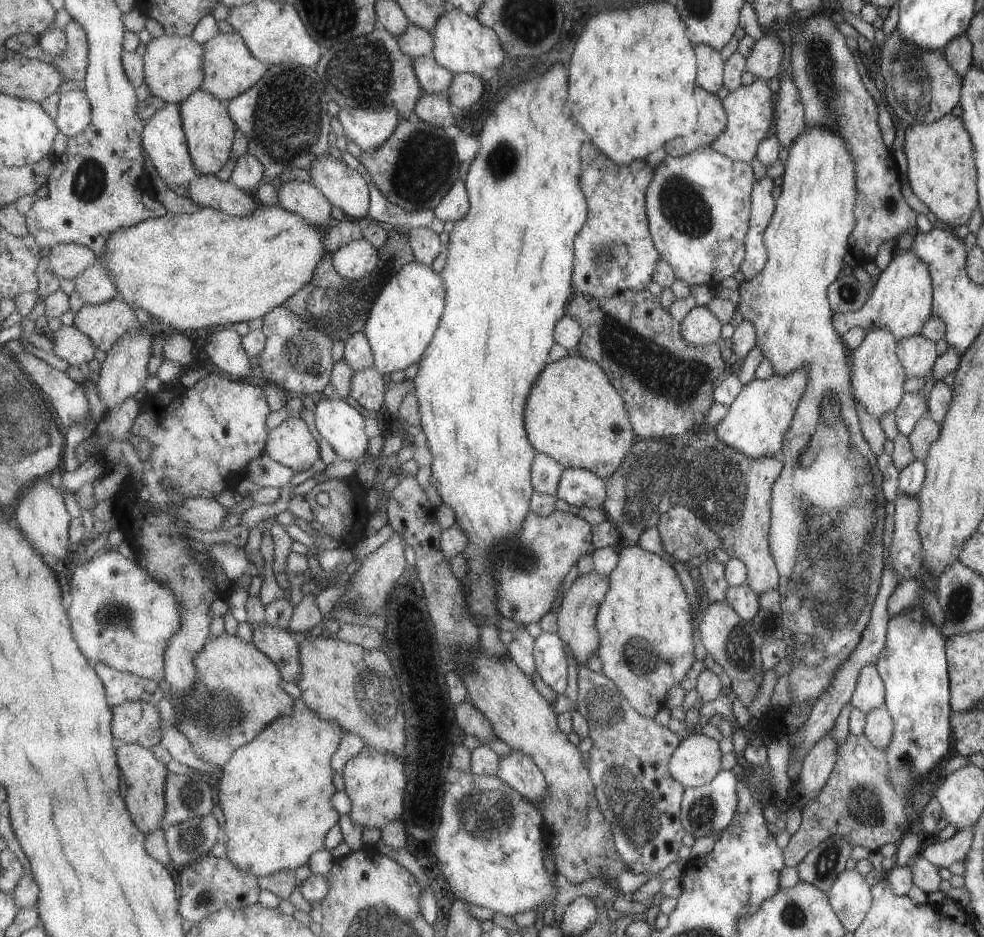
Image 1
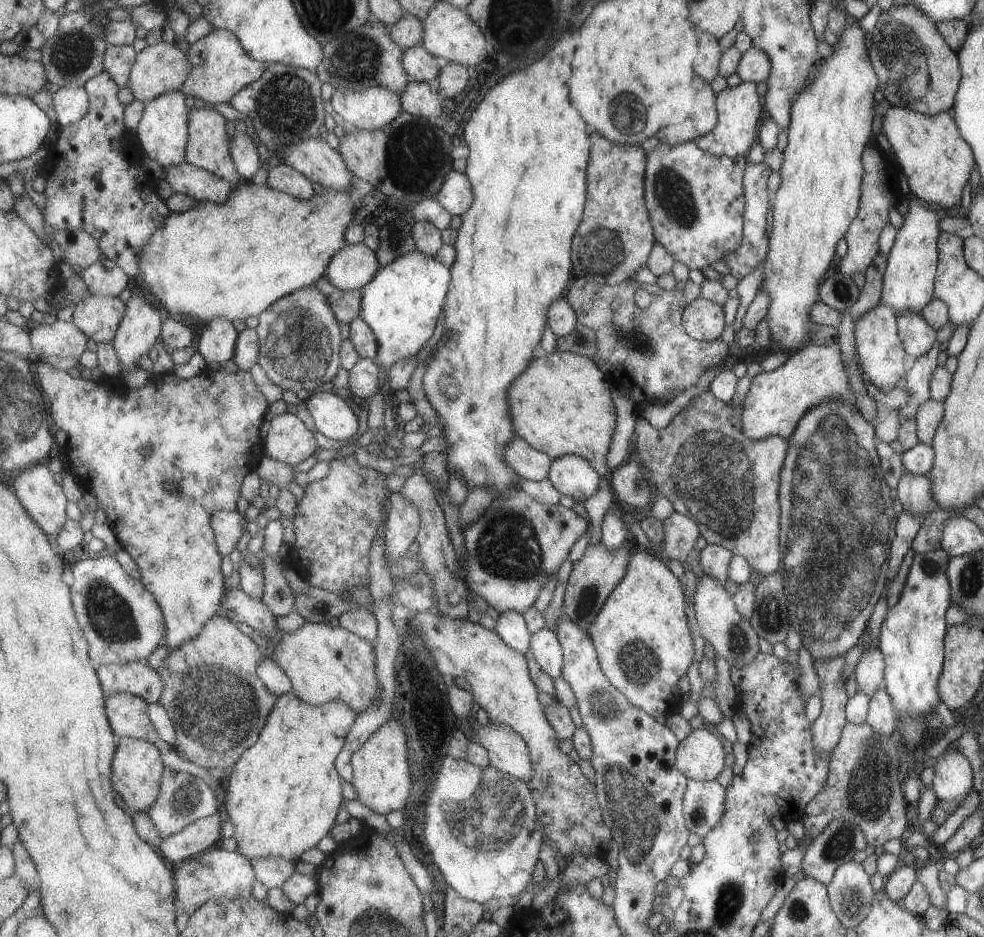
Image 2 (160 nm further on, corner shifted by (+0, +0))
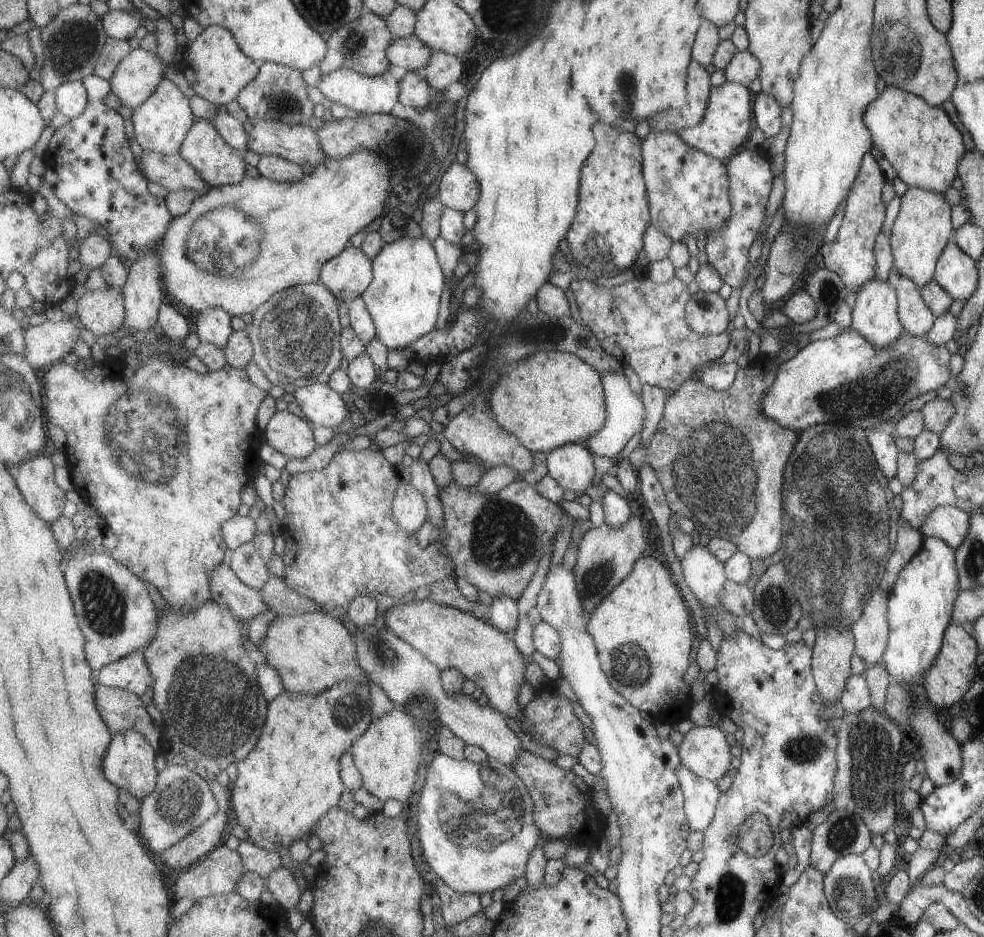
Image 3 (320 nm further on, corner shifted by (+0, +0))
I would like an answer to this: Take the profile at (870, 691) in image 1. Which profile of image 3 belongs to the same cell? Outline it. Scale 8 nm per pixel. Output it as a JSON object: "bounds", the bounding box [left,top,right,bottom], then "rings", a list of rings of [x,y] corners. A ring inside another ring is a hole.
{"bounds":[850,589,888,667],"rings":[[[881,589],[873,592],[869,598],[869,602],[863,608],[859,620],[850,628],[851,634],[854,636],[854,652],[865,663],[865,667],[882,661],[881,658],[888,635],[886,608],[886,594]]]}

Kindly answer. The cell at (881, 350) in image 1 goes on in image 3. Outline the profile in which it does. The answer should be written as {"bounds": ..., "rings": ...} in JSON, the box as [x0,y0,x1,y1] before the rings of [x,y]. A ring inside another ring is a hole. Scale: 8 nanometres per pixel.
{"bounds":[850,279,902,348],"rings":[[[879,279],[866,280],[856,292],[850,328],[877,348],[890,347],[902,336],[902,323],[898,319],[897,293],[886,282]]]}

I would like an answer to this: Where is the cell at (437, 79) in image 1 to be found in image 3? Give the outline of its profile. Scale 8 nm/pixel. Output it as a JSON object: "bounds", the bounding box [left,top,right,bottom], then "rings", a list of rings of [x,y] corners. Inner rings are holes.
{"bounds":[386,34,434,73],"rings":[[[416,34],[405,38],[398,38],[386,50],[390,64],[402,66],[407,71],[420,71],[424,73],[430,63],[434,50],[425,44]]]}

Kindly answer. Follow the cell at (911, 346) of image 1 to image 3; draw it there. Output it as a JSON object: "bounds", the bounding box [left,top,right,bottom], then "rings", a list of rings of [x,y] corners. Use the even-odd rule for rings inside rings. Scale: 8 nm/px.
{"bounds":[885,267,934,335],"rings":[[[891,267],[885,280],[897,293],[897,311],[898,319],[902,323],[902,332],[908,335],[925,335],[934,324],[934,313],[927,308],[926,301],[922,299],[922,295],[918,286],[910,278],[901,276],[895,267]]]}

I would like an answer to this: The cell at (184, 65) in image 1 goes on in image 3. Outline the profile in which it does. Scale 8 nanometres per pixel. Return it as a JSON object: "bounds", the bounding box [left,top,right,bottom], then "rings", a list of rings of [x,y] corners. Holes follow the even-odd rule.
{"bounds":[110,46,165,110],"rings":[[[139,46],[133,49],[119,63],[117,72],[110,80],[112,92],[130,110],[140,107],[158,90],[163,82],[165,61],[158,54],[153,54]]]}

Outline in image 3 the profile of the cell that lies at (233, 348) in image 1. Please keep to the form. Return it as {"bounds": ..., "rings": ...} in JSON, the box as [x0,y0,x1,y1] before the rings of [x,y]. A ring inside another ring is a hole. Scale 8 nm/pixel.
{"bounds":[196,308,233,349],"rings":[[[210,308],[198,313],[196,332],[203,343],[225,349],[233,334],[231,315],[224,308]]]}

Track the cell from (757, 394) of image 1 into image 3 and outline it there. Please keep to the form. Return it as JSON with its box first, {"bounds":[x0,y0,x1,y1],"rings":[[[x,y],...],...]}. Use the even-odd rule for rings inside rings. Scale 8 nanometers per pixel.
{"bounds":[762,329,950,433],"rings":[[[845,329],[845,331],[842,331],[833,338],[811,341],[805,347],[799,349],[790,359],[783,361],[778,366],[774,382],[771,383],[771,386],[767,389],[765,396],[762,398],[762,411],[768,419],[774,420],[778,425],[782,425],[783,428],[794,430],[797,433],[815,423],[832,422],[843,422],[856,429],[869,430],[871,427],[875,426],[875,424],[886,423],[886,421],[888,421],[905,402],[911,400],[911,398],[916,397],[918,394],[926,393],[929,390],[936,390],[944,386],[949,378],[949,357],[950,353],[945,345],[931,344],[930,341],[925,338],[925,335],[915,336],[902,332],[901,338],[890,347],[877,348],[872,345],[870,341],[865,340],[856,330],[851,329],[849,332]]]}

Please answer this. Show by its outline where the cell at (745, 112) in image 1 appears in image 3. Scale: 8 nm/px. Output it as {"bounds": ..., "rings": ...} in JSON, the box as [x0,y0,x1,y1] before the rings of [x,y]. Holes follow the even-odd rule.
{"bounds":[677,81,751,160],"rings":[[[724,81],[710,88],[705,114],[693,127],[682,128],[677,133],[691,148],[707,156],[723,160],[730,158],[733,150],[749,137],[751,130],[751,94],[747,86]]]}

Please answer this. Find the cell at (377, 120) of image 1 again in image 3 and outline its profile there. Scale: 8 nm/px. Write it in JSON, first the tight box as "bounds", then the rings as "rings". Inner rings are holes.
{"bounds":[317,66,401,114],"rings":[[[339,66],[333,72],[322,74],[317,88],[322,94],[332,102],[338,102],[345,105],[350,113],[373,114],[392,112],[393,107],[400,102],[401,84],[397,78],[393,76],[393,70],[377,76],[365,76],[359,74],[356,70]]]}

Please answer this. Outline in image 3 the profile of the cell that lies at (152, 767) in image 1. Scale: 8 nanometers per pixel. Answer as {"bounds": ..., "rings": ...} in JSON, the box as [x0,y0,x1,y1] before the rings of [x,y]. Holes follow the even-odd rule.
{"bounds":[103,729,160,802],"rings":[[[129,729],[116,735],[113,734],[110,746],[106,750],[105,760],[103,760],[107,778],[111,782],[119,782],[123,790],[127,790],[131,796],[137,797],[142,802],[155,790],[158,783],[160,772],[157,772],[157,766],[155,766],[157,764],[155,752],[150,740],[139,731]]]}

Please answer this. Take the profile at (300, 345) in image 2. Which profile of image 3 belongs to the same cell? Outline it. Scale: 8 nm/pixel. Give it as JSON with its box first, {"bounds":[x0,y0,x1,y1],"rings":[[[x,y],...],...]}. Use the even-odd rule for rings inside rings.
{"bounds":[245,281,344,390],"rings":[[[317,281],[295,285],[275,293],[252,314],[252,321],[246,325],[245,331],[254,344],[252,362],[256,362],[265,371],[275,386],[295,390],[317,383],[328,383],[331,375],[339,370],[344,357],[340,343],[343,329],[339,320],[338,297],[327,288],[327,285]]]}

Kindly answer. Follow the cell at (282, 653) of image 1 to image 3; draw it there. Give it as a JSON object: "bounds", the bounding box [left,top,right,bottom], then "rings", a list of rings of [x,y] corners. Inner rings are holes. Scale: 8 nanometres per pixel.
{"bounds":[210,564,269,623],"rings":[[[218,564],[211,575],[210,587],[212,599],[231,609],[243,623],[269,609],[259,590],[245,584],[232,566]]]}

